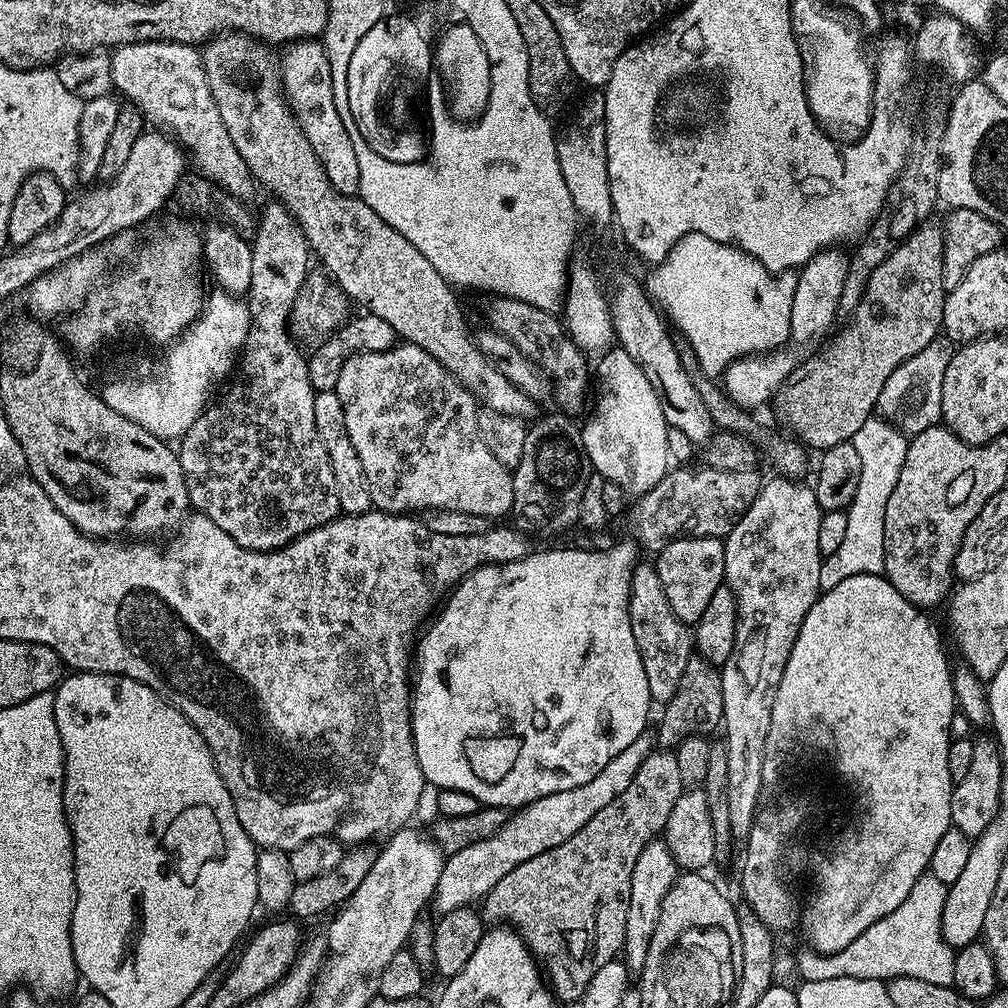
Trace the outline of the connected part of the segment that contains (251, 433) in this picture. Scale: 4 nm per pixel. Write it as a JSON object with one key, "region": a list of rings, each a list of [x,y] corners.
{"region":[[[271,203],[266,205],[261,212],[259,210],[256,237],[250,242],[252,246],[252,269],[250,286],[246,293],[246,303],[252,315],[252,329],[248,331],[248,341],[244,344],[244,351],[238,361],[238,367],[235,369],[234,379],[227,385],[227,388],[229,387],[228,393],[217,404],[216,401],[209,403],[208,407],[200,413],[199,418],[194,422],[194,426],[190,426],[190,430],[178,444],[178,455],[182,474],[186,478],[189,505],[199,515],[210,518],[210,522],[214,522],[214,526],[222,526],[222,530],[226,530],[226,534],[230,534],[230,538],[234,538],[234,542],[238,542],[238,546],[249,548],[255,552],[273,552],[276,548],[284,548],[302,534],[306,534],[323,524],[328,524],[341,515],[338,494],[334,486],[334,470],[330,470],[328,451],[326,446],[322,446],[322,442],[318,438],[318,426],[314,426],[314,398],[317,391],[310,382],[308,361],[305,354],[300,353],[302,351],[301,345],[290,335],[292,304],[298,298],[298,290],[302,290],[304,279],[308,277],[310,271],[308,240],[304,237],[300,223],[292,217],[292,211],[285,204]]]}

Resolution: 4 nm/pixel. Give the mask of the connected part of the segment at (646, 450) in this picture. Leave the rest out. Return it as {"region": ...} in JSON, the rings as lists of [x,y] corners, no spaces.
{"region":[[[614,346],[599,360],[598,368],[594,370],[594,408],[581,427],[583,448],[598,476],[622,489],[625,495],[639,498],[640,476],[624,476],[624,468],[632,472],[632,464],[652,464],[652,488],[656,486],[670,470],[666,445],[669,426],[650,380],[624,348]]]}

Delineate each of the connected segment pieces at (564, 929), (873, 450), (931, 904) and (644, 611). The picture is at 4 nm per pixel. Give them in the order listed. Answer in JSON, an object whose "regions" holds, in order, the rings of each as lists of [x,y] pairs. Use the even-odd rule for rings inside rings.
{"regions":[[[[653,750],[646,758],[646,762],[642,762],[642,766],[638,766],[630,786],[626,786],[626,790],[622,790],[622,794],[618,794],[618,798],[614,798],[614,802],[610,802],[610,806],[602,806],[602,810],[598,810],[598,814],[594,814],[594,818],[590,818],[590,822],[586,822],[586,826],[582,826],[582,830],[578,830],[578,834],[566,838],[566,842],[562,842],[562,846],[554,846],[554,850],[546,850],[542,854],[538,854],[538,858],[530,858],[530,862],[522,862],[522,866],[514,866],[514,870],[510,870],[510,874],[506,874],[506,878],[501,878],[498,886],[494,886],[494,890],[490,890],[484,895],[483,919],[492,926],[511,926],[522,937],[524,945],[538,961],[539,967],[546,973],[547,983],[557,1001],[578,1002],[582,998],[586,986],[590,984],[590,978],[594,978],[594,974],[598,974],[598,970],[602,970],[602,966],[606,966],[606,962],[615,960],[621,955],[626,934],[626,906],[630,906],[630,876],[634,874],[634,864],[638,862],[638,856],[642,854],[644,847],[663,833],[666,818],[670,818],[670,810],[674,810],[674,802],[678,802],[678,798],[685,790],[681,772],[678,771],[675,751]]],[[[873,416],[862,424],[851,440],[861,459],[861,477],[854,498],[846,509],[845,539],[834,554],[823,557],[819,568],[821,591],[832,590],[845,578],[855,574],[881,575],[885,566],[885,516],[887,499],[894,490],[908,449],[907,437],[885,419]]],[[[925,874],[914,882],[910,894],[902,901],[902,906],[886,918],[878,918],[874,926],[866,926],[850,946],[841,952],[815,952],[810,946],[804,946],[800,953],[795,953],[796,976],[803,982],[826,982],[826,978],[862,978],[863,980],[879,980],[887,982],[905,976],[906,978],[922,978],[922,982],[932,982],[934,986],[949,986],[954,978],[955,951],[942,938],[942,906],[946,906],[948,885],[938,882],[938,878]]],[[[637,563],[630,578],[630,630],[634,630],[634,642],[638,642],[638,654],[642,654],[642,670],[646,670],[646,683],[657,705],[663,706],[674,698],[678,682],[686,671],[686,662],[694,654],[694,636],[689,625],[674,614],[666,590],[662,590],[662,578],[658,578],[655,563]]]]}

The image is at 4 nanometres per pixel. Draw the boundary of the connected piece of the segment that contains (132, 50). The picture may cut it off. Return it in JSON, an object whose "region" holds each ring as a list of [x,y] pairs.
{"region":[[[147,40],[137,44],[119,45],[111,53],[112,82],[115,91],[125,101],[133,102],[149,121],[152,120],[157,129],[171,134],[190,153],[190,160],[197,164],[199,171],[207,176],[217,189],[227,195],[245,202],[251,201],[251,196],[258,191],[258,185],[252,179],[252,171],[246,166],[242,154],[230,142],[230,134],[222,122],[222,114],[218,114],[218,106],[214,102],[214,94],[210,94],[210,82],[206,78],[204,58],[201,49],[195,44],[179,44],[169,40]]]}

